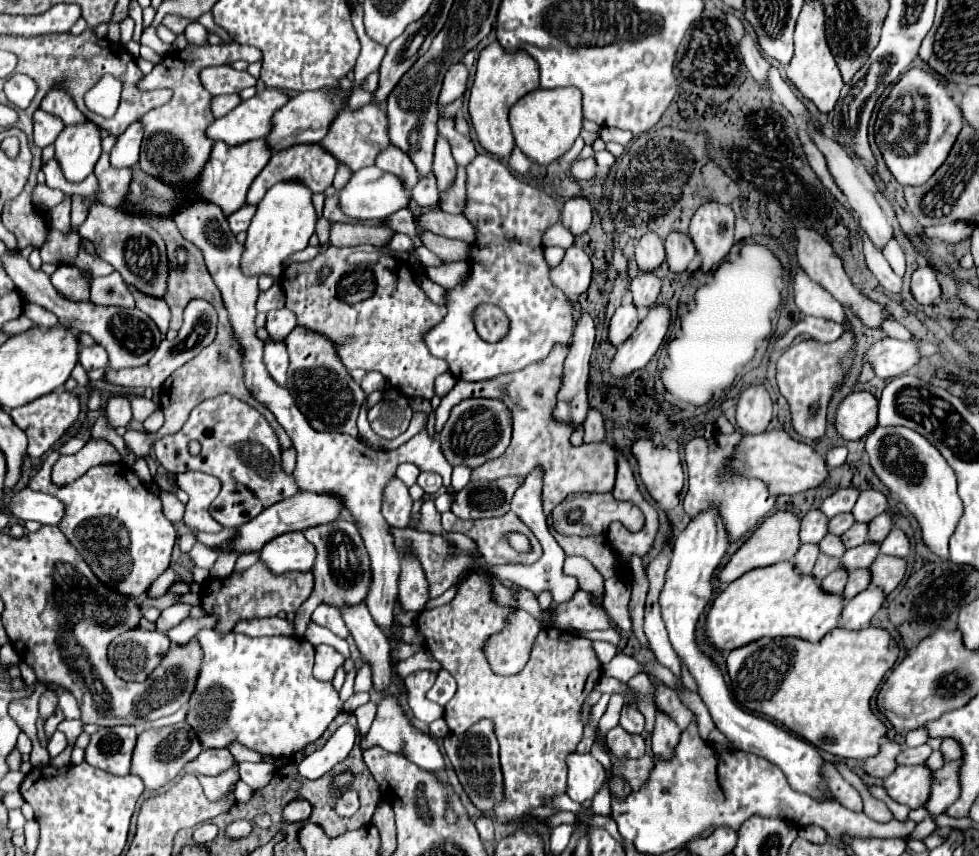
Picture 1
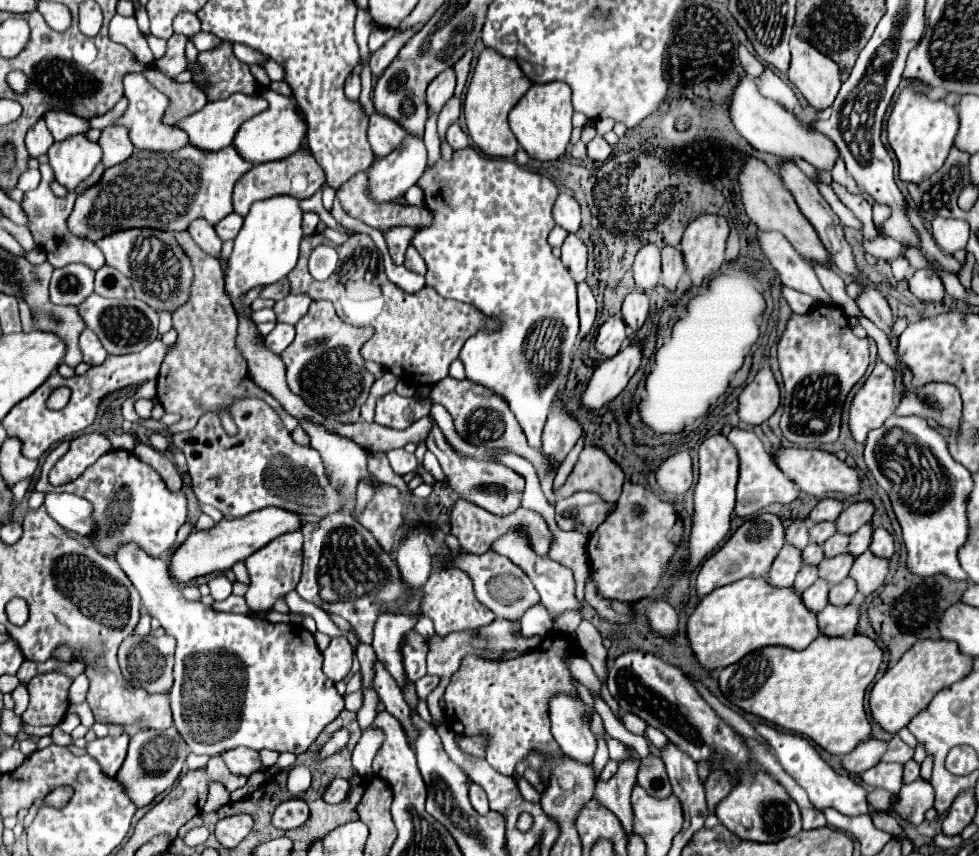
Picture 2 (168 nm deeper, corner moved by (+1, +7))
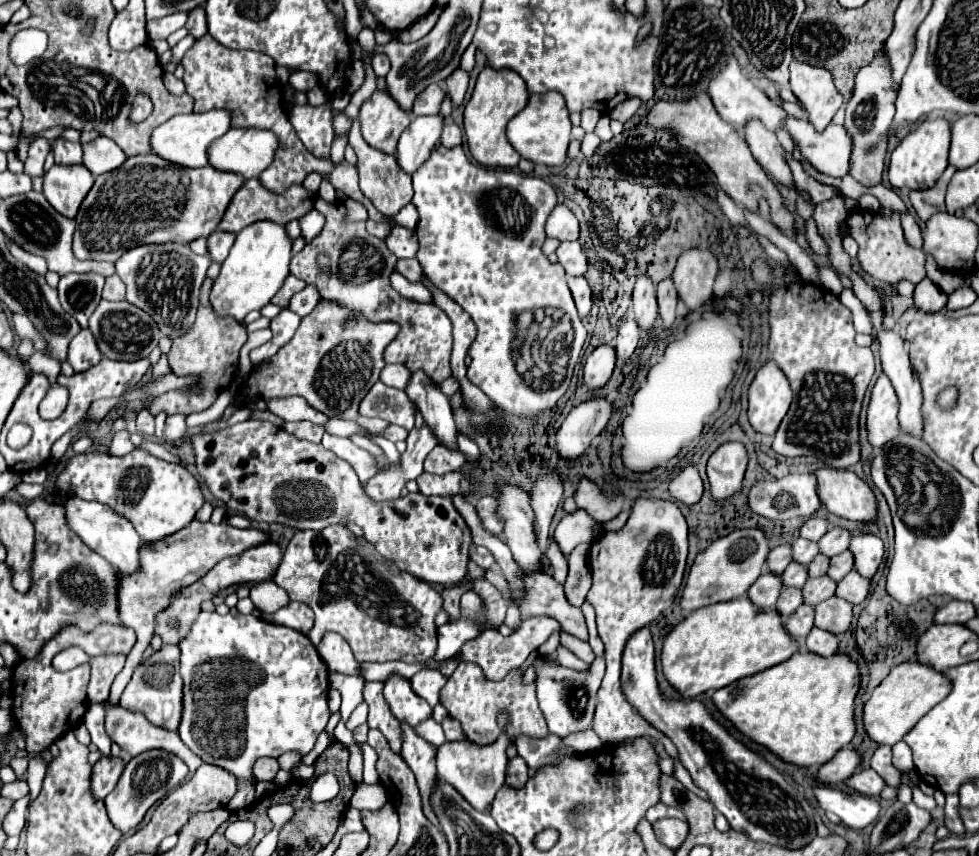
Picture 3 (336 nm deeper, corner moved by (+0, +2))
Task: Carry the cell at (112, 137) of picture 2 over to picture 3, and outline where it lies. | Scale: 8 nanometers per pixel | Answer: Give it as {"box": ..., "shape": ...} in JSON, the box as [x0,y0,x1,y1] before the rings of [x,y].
{"box":[83,136,125,176],"shape":[[[99,136],[97,140],[83,144],[83,164],[93,172],[93,176],[111,172],[125,160],[125,152],[111,138]]]}

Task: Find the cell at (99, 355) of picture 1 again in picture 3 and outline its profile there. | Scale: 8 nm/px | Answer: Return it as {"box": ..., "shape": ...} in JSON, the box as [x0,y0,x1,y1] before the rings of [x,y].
{"box":[69,328,103,372],"shape":[[[83,328],[77,338],[69,344],[69,364],[73,366],[75,372],[85,372],[101,362],[103,354],[99,352],[93,334],[89,328]]]}

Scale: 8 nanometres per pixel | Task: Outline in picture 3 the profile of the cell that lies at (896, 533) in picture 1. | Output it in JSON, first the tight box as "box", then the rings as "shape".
{"box":[849,534,885,578],"shape":[[[873,534],[855,536],[849,550],[853,550],[853,556],[855,556],[855,570],[867,578],[871,578],[877,572],[885,554],[883,540]]]}

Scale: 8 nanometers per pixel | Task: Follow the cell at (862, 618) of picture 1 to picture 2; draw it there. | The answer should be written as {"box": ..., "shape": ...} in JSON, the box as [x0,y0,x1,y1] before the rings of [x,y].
{"box":[818,603,858,637],"shape":[[[850,603],[846,607],[826,605],[822,613],[818,613],[818,629],[824,637],[848,637],[854,633],[858,623],[858,605]]]}

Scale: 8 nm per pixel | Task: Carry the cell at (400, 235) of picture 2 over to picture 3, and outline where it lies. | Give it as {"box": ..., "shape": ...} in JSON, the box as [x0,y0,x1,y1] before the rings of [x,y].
{"box":[395,258,423,282],"shape":[[[401,258],[401,260],[397,260],[395,270],[401,272],[411,282],[419,282],[421,280],[421,274],[423,274],[421,272],[421,266],[419,266],[419,262],[415,258]]]}

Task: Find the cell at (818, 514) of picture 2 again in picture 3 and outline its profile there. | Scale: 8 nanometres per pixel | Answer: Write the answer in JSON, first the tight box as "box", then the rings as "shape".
{"box":[801,516,829,540],"shape":[[[813,516],[809,518],[803,526],[801,526],[801,536],[809,538],[809,540],[821,540],[821,536],[829,530],[829,520],[821,518],[821,516]]]}

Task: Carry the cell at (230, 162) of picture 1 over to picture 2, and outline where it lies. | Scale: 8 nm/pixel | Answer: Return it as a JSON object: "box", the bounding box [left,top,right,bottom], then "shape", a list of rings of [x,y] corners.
{"box":[68,145,248,243],"shape":[[[232,145],[216,153],[204,153],[194,147],[170,153],[136,149],[128,161],[106,169],[96,185],[78,193],[74,211],[68,217],[68,229],[96,243],[100,237],[118,229],[150,227],[160,231],[186,231],[200,217],[216,225],[232,213],[234,183],[248,167],[248,161],[240,159]]]}

